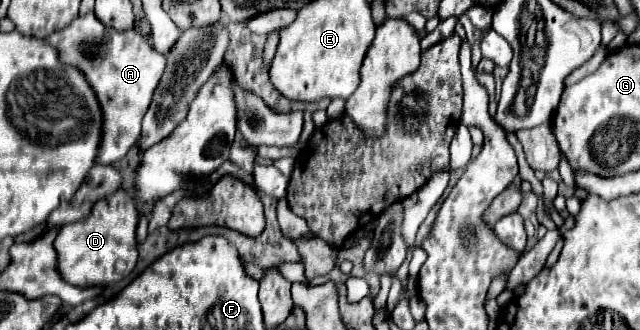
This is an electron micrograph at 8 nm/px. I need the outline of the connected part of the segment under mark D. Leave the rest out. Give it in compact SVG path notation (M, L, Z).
M120 188L116 194L98 200L86 220L62 226L54 242L62 278L74 286L108 286L126 278L134 270L138 258L138 218L136 202Z

